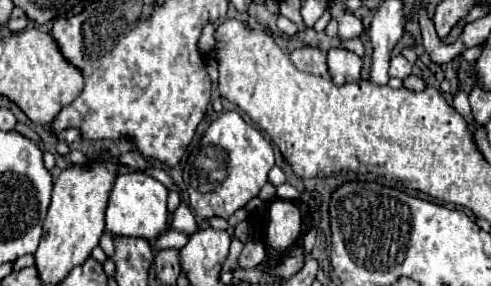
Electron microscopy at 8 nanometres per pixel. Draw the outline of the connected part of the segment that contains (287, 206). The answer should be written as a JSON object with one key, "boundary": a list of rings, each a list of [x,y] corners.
{"boundary":[[[275,199],[269,207],[267,247],[271,259],[287,251],[301,235],[301,213],[291,201]]]}

